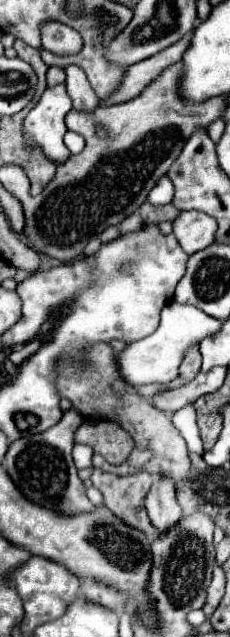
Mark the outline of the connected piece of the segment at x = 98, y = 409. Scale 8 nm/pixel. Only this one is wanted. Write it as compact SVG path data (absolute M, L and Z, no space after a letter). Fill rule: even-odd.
M97 343L87 351L87 357L91 361L87 369L79 369L69 359L61 363L59 379L57 379L59 393L73 403L75 411L81 417L97 417L97 419L115 421L135 441L135 447L123 465L109 465L101 455L93 455L93 467L99 467L117 475L129 475L143 469L143 471L149 471L151 475L171 475L175 483L181 485L185 481L185 475L189 473L189 455L187 455L187 445L183 437L177 433L177 429L171 423L171 417L155 409L149 403L149 399L139 395L135 387L131 387L129 383L121 379L117 355L113 353L111 345Z

